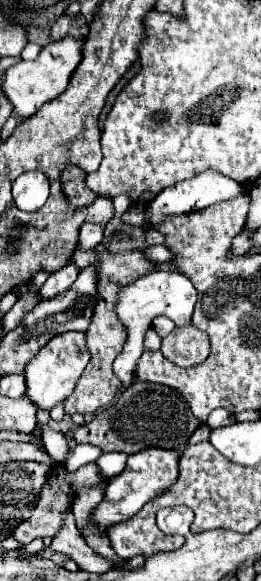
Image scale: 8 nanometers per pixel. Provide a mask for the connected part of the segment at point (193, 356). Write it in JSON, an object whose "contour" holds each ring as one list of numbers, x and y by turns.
{"contour":[[194,325,175,327,163,339,163,355,179,367,193,367,209,357,209,337]]}

